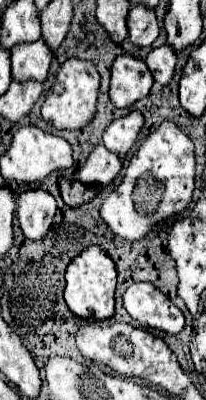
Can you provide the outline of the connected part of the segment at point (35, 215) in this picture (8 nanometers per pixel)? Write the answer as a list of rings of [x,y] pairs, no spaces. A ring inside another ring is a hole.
[[[28,188],[16,196],[16,216],[26,238],[40,240],[56,214],[56,200],[42,188]]]

